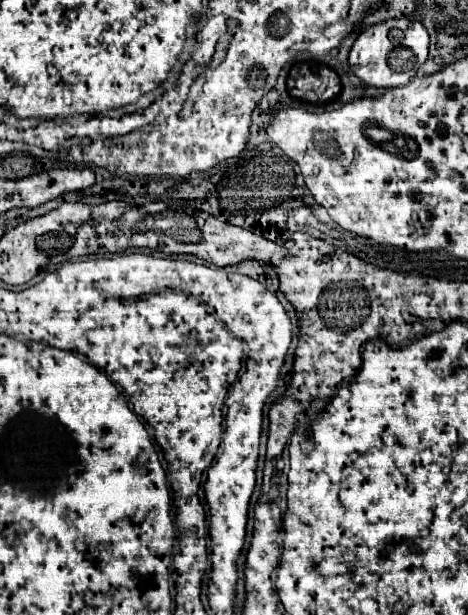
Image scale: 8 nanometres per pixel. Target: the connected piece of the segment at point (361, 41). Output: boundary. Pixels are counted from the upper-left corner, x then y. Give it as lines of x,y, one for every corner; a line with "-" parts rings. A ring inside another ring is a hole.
406,18
402,20
386,20
382,24
376,24
376,26
370,26
368,30
364,30
352,50
350,50
350,68
352,72
368,86
372,88
382,88
382,90
390,90
390,88
396,88
396,86
404,86
406,82
410,82
418,68
426,62
428,58
428,32
426,28
420,24
420,22
410,22
-
392,28
400,28
404,30
404,42
394,46
388,38
388,32

